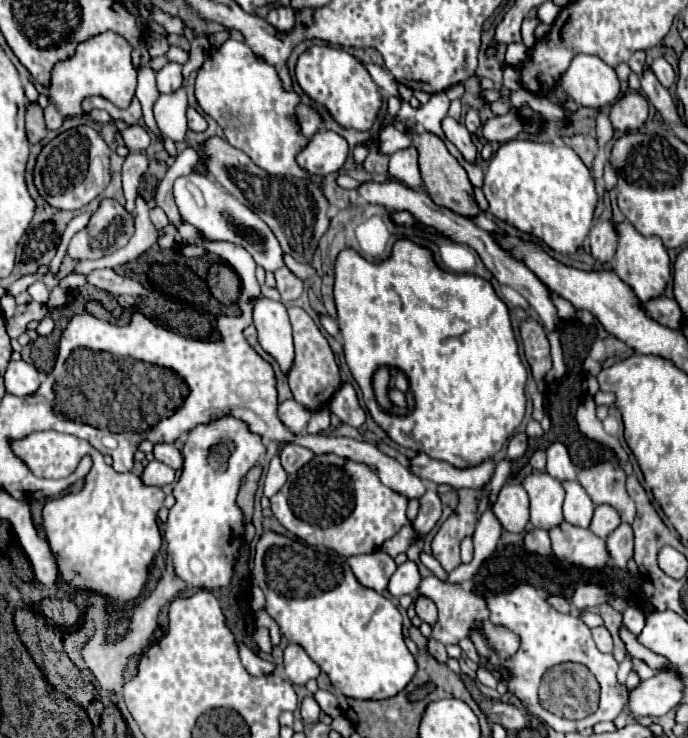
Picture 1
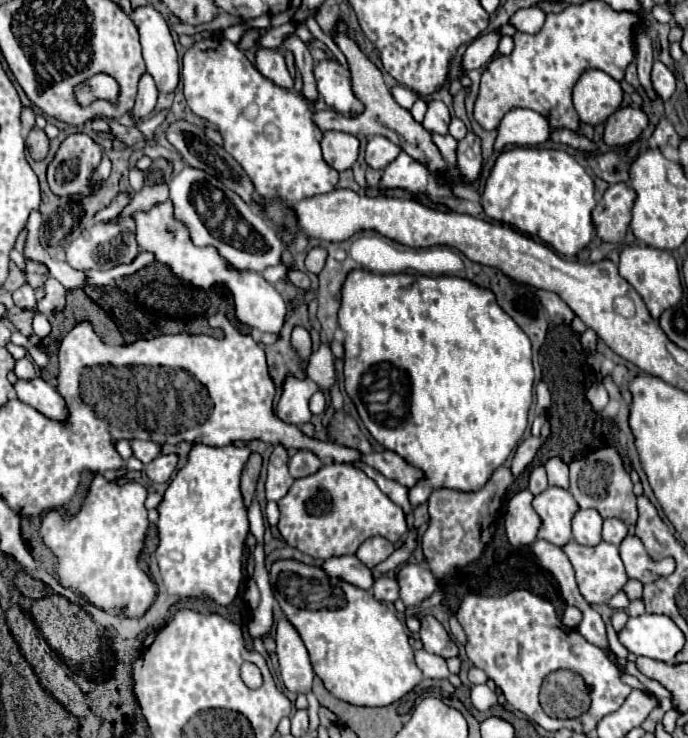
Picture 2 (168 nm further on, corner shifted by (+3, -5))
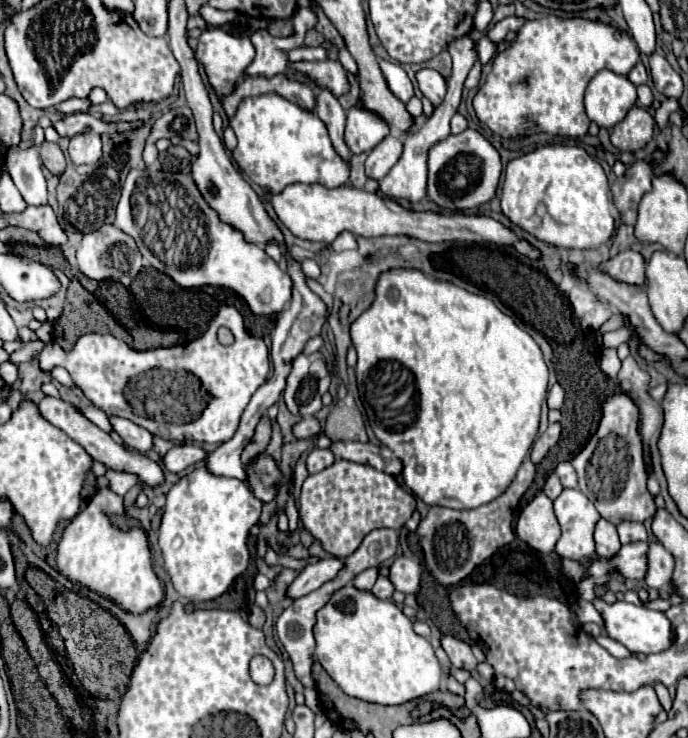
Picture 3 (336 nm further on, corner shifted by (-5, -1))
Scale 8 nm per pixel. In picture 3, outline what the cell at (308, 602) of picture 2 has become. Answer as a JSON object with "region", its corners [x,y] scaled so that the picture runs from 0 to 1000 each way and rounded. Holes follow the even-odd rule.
{"region":[[[512,793],[488,801],[474,822],[462,828],[462,844],[456,850],[459,863],[459,893],[477,909],[477,915],[494,928],[509,944],[549,955],[584,955],[599,947],[625,942],[640,934],[642,909],[622,866],[610,863],[599,852],[599,841],[570,814],[547,812],[541,804],[515,798]]]}

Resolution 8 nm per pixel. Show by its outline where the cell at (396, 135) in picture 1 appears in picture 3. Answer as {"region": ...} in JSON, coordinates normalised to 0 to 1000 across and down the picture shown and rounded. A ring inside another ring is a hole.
{"region":[[[576,183],[558,186],[532,215],[532,240],[535,243],[558,243],[558,237],[573,226],[573,221],[584,210],[584,191]]]}

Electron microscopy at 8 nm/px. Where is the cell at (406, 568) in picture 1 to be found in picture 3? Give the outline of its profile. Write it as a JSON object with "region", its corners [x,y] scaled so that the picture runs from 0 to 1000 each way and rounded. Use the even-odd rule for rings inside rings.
{"region":[[[549,782],[544,795],[541,795],[541,806],[547,806],[549,812],[567,812],[573,804],[573,793],[567,790],[564,782]]]}

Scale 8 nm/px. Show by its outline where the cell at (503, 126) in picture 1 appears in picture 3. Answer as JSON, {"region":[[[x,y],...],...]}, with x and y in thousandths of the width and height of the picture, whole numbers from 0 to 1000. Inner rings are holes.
{"region":[[[689,175],[666,183],[651,183],[622,205],[622,270],[642,283],[683,286],[709,275],[724,256],[730,221],[724,205]],[[680,210],[695,213],[701,221],[680,221]]]}

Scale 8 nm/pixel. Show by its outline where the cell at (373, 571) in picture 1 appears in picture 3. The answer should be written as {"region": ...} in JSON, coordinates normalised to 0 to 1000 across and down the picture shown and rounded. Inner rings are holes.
{"region":[[[485,755],[483,757],[468,757],[456,766],[448,766],[445,771],[439,771],[433,776],[433,782],[416,798],[416,809],[419,812],[433,812],[439,806],[448,806],[448,804],[459,801],[465,793],[485,785],[494,771],[497,771],[497,760],[485,757]]]}

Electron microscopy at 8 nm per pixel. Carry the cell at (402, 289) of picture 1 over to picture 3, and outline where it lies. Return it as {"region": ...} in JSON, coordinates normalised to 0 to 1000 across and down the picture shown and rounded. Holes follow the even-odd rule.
{"region":[[[573,364],[573,367],[555,370],[549,378],[549,386],[547,386],[547,408],[541,411],[541,416],[535,421],[529,421],[512,438],[509,451],[512,451],[512,465],[520,476],[517,514],[520,514],[520,527],[523,527],[526,543],[529,543],[535,573],[541,570],[538,579],[541,579],[544,589],[549,592],[549,598],[555,603],[561,603],[584,625],[584,630],[587,630],[584,646],[587,646],[590,660],[596,660],[599,668],[605,673],[610,673],[619,684],[640,684],[640,687],[654,687],[654,690],[689,690],[689,687],[706,684],[709,679],[718,679],[721,673],[727,673],[727,668],[733,668],[738,663],[738,657],[744,654],[744,646],[750,646],[753,633],[759,630],[762,619],[767,617],[767,611],[776,600],[776,592],[782,587],[782,573],[785,573],[785,551],[794,542],[797,500],[794,500],[788,476],[779,467],[779,462],[706,402],[680,397],[648,381],[622,378],[610,367],[602,367],[602,364]]]}

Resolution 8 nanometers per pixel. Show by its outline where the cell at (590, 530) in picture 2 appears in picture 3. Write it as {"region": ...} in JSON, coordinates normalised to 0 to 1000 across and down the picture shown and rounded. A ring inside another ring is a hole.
{"region":[[[881,703],[869,706],[866,720],[863,720],[863,733],[866,733],[866,752],[875,757],[890,757],[904,741],[895,714]]]}

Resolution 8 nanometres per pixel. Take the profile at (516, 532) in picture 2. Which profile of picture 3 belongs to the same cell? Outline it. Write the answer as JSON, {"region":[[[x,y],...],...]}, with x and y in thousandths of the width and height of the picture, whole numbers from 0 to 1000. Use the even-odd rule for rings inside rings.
{"region":[[[782,668],[756,695],[750,706],[753,728],[767,736],[782,749],[802,749],[808,733],[814,730],[814,711],[805,698],[802,679]]]}

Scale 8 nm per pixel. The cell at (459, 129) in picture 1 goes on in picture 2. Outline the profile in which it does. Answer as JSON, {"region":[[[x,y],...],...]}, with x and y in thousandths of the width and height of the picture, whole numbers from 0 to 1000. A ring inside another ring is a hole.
{"region":[[[628,137],[622,140],[622,153],[613,164],[613,169],[637,183],[651,183],[651,169],[654,169],[654,153],[651,145],[642,137]]]}

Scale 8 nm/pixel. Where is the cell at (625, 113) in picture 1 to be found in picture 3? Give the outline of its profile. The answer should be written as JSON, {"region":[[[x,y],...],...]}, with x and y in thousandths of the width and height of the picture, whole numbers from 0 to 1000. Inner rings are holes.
{"region":[[[919,145],[898,169],[887,178],[887,191],[901,205],[927,205],[933,202],[951,183],[951,159],[933,148]]]}

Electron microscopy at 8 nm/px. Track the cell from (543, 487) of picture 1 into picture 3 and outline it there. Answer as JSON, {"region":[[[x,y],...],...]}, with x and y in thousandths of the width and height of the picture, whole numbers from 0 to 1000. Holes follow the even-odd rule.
{"region":[[[820,663],[805,679],[805,692],[817,714],[817,728],[808,736],[808,749],[817,757],[849,760],[863,752],[863,717],[872,695],[840,663]]]}

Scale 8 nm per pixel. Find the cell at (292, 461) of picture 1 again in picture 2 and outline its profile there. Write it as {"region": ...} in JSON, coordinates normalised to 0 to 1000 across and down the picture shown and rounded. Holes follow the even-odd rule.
{"region":[[[427,611],[419,625],[419,636],[427,649],[459,641],[465,636],[465,630],[468,630],[468,625],[453,611]]]}

